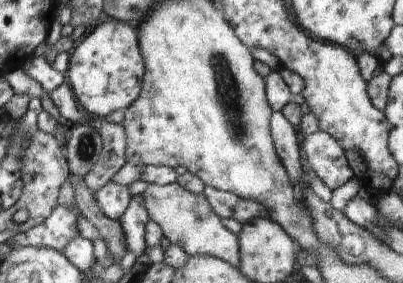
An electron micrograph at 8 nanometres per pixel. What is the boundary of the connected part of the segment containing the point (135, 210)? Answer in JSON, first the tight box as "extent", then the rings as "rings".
{"extent":[118,195,150,257],"rings":[[[142,195],[132,196],[127,209],[118,219],[124,233],[127,252],[132,252],[137,257],[144,254],[147,248],[145,226],[150,218],[146,207],[143,205]]]}

